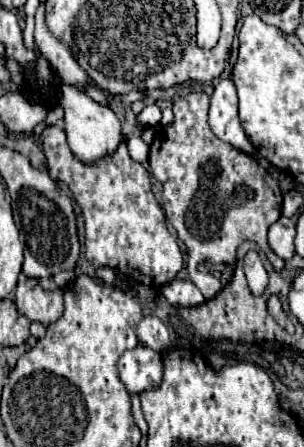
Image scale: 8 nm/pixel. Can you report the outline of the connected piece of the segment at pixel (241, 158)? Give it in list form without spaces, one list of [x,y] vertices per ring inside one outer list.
[[[204,92],[178,98],[174,102],[174,122],[154,136],[148,158],[152,176],[164,186],[162,208],[166,220],[176,228],[178,238],[186,240],[188,272],[194,274],[198,264],[206,260],[234,264],[236,248],[244,240],[258,242],[274,270],[282,270],[284,260],[272,252],[266,240],[270,224],[282,214],[282,190],[252,156],[216,140],[208,128],[208,104],[210,96]]]

